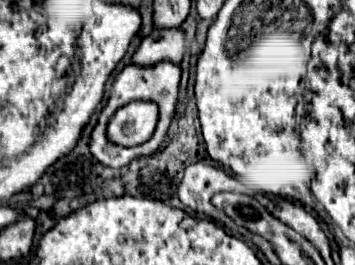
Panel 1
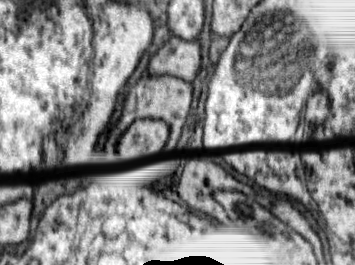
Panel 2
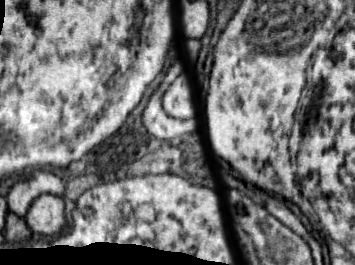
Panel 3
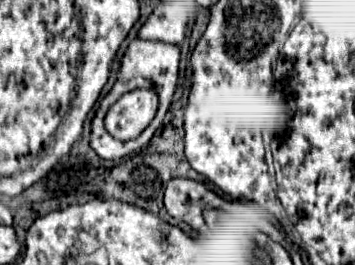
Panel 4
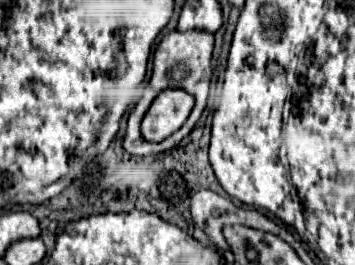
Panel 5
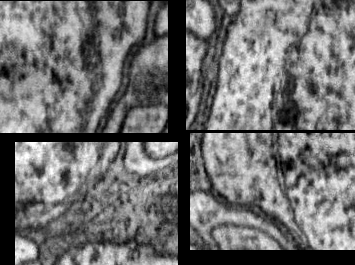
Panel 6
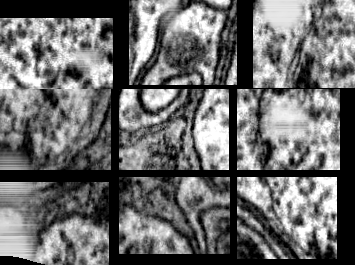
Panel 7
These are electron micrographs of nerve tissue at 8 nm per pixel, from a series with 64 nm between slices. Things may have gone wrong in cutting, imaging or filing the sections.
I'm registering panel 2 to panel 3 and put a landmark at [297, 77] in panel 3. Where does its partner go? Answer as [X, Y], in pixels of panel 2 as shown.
[288, 113]

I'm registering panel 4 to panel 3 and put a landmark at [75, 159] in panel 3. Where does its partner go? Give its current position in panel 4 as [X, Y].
[24, 185]

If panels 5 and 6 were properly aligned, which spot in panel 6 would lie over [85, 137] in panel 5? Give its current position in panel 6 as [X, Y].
[80, 159]

